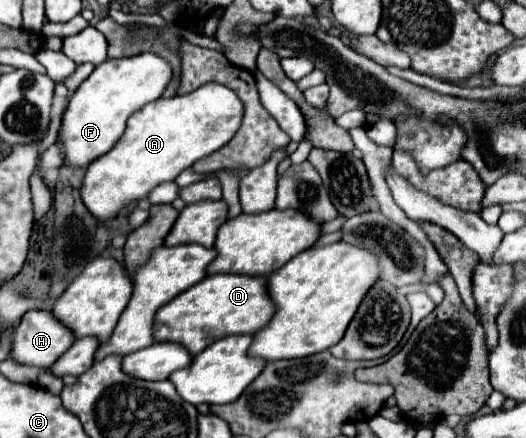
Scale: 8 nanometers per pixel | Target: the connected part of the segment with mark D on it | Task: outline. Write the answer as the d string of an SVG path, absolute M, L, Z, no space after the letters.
M216 273L208 275L200 283L192 285L170 303L158 309L154 323L156 341L176 341L186 345L192 355L204 351L210 343L228 337L228 335L244 335L256 333L270 323L276 313L274 301L268 295L266 277L252 275L228 275Z

